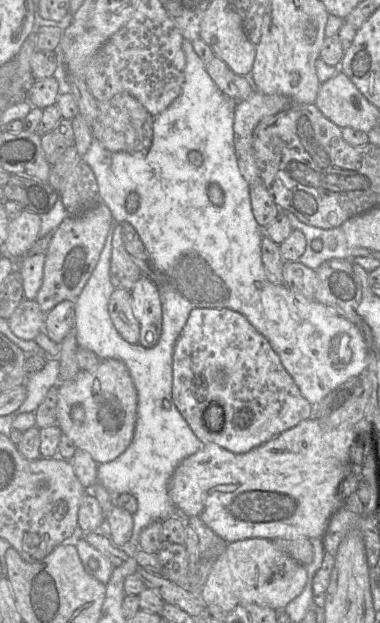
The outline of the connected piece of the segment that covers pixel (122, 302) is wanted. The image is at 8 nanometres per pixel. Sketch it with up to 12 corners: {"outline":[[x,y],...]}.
{"outline":[[115,289],[110,319],[123,340],[137,345],[140,325],[131,291]]}

